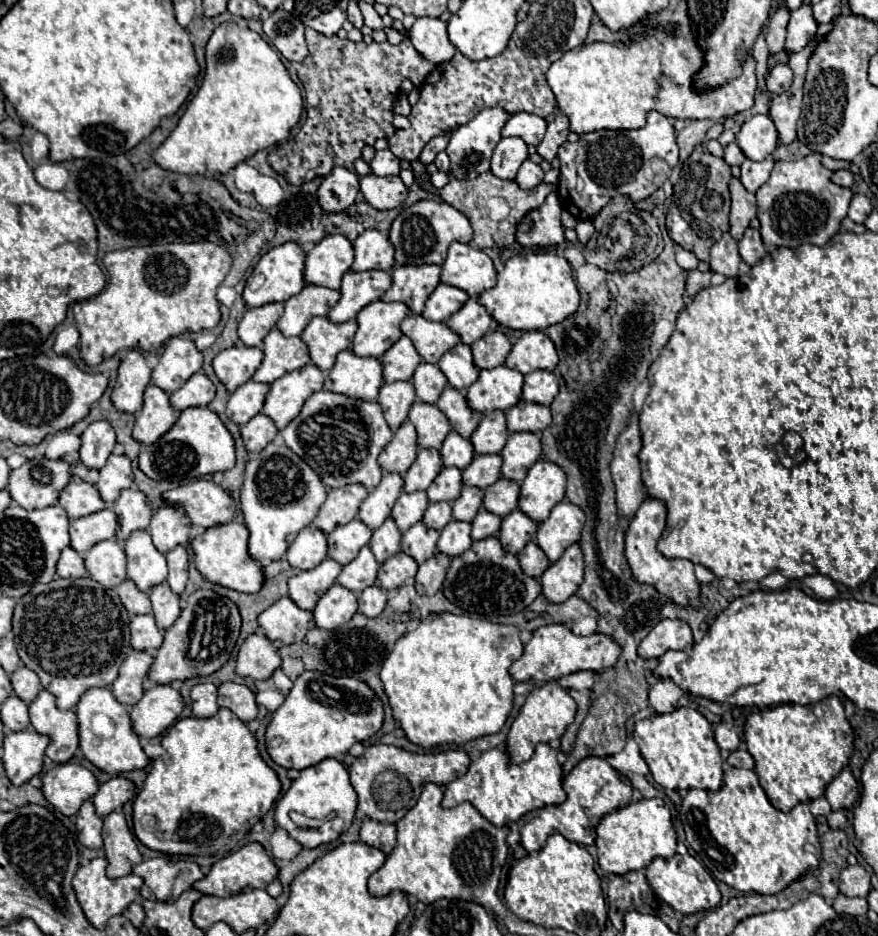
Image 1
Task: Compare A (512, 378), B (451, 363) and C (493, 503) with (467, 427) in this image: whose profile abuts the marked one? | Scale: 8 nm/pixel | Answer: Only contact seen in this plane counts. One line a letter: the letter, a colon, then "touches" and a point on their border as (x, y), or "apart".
A: touches (469, 406)
B: touches (456, 388)
C: apart

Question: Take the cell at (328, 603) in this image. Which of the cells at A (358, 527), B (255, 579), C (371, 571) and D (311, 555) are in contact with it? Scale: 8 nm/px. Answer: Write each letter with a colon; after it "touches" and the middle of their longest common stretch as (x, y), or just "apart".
A: apart
B: apart
C: touches (346, 587)
D: apart

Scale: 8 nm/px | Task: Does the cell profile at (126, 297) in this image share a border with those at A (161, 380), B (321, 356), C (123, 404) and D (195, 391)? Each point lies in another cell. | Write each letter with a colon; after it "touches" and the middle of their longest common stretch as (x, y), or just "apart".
A: touches (167, 341)
B: apart
C: touches (134, 348)
D: apart

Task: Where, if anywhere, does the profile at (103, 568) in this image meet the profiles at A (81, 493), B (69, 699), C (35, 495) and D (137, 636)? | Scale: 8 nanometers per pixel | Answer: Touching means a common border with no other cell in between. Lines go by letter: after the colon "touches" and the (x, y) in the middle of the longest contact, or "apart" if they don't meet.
A: apart
B: touches (100, 582)
C: apart
D: apart

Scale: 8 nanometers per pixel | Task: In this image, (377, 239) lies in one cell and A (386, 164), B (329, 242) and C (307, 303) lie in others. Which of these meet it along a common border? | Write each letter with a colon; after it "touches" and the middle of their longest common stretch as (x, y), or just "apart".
A: apart
B: touches (354, 255)
C: apart

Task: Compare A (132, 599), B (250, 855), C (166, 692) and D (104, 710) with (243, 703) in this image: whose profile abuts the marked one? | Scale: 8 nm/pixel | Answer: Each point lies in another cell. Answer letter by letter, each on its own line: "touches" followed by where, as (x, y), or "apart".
A: apart
B: apart
C: apart
D: apart

